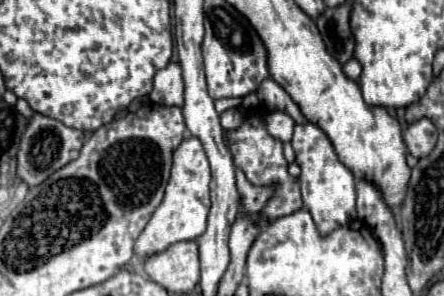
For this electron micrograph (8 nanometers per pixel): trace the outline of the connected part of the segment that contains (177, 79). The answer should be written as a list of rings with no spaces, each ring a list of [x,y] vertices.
[[[169,62],[163,70],[159,70],[153,78],[153,90],[149,94],[151,102],[165,106],[183,106],[183,76],[181,66],[177,62]]]

